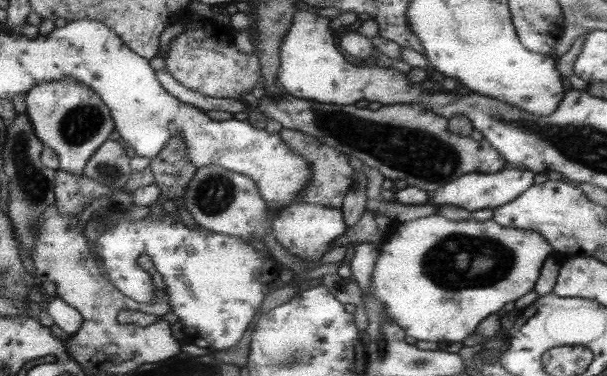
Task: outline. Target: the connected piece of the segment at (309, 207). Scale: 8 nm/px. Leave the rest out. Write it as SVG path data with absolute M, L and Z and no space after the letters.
M296 202L284 207L281 213L274 218L274 233L277 241L284 245L285 249L295 257L308 259L308 261L320 261L334 239L350 232L350 223L346 222L343 208L326 207L322 204Z

